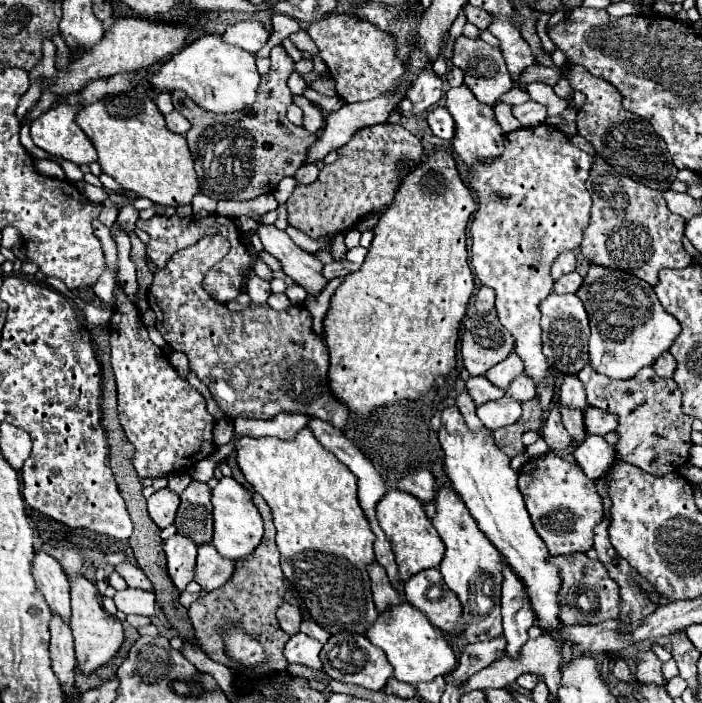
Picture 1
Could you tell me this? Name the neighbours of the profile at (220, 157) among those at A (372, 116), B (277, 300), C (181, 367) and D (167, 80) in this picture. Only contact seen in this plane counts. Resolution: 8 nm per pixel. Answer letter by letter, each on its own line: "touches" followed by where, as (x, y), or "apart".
A: touches (312, 147)
B: apart
C: apart
D: touches (213, 112)

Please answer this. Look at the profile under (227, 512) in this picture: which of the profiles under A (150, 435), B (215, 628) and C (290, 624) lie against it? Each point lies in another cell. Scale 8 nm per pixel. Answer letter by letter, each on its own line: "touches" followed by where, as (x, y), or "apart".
A: apart
B: touches (262, 528)
C: apart

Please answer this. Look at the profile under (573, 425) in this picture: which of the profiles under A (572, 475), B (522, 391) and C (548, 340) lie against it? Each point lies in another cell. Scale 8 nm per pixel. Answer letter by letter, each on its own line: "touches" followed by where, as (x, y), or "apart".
A: apart
B: apart
C: apart

